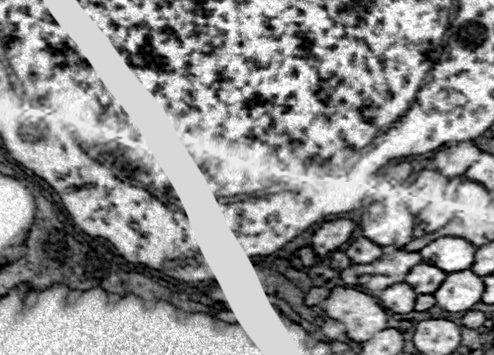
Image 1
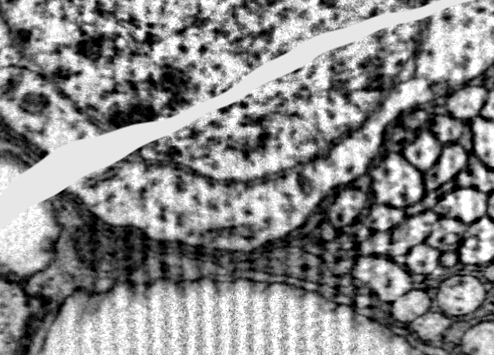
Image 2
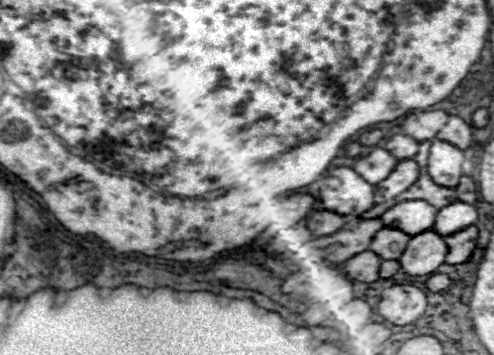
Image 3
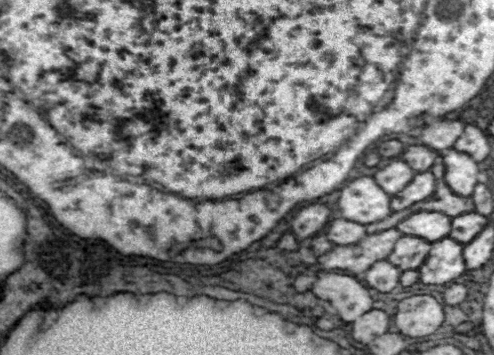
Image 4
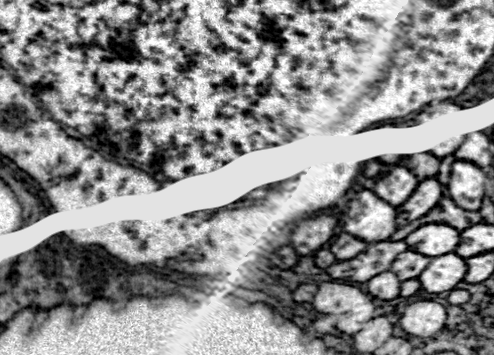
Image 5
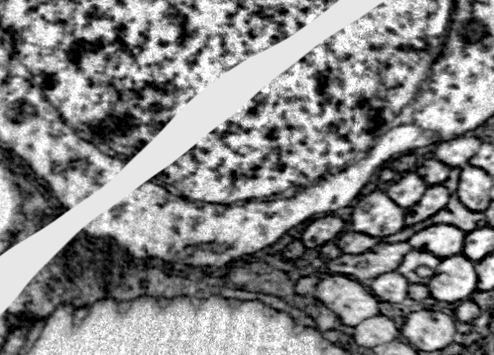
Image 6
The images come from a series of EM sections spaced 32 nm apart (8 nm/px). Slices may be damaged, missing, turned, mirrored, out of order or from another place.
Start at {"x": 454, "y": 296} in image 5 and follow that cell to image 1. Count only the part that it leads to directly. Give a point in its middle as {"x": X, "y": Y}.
{"x": 473, "y": 320}

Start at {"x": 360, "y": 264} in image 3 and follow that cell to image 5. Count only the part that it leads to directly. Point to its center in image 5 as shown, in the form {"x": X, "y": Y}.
{"x": 386, "y": 286}

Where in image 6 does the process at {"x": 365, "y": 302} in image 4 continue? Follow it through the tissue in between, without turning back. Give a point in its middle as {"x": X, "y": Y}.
{"x": 350, "y": 299}

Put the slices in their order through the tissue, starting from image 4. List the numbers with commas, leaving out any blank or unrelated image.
4, 2, 6, 3, 1, 5

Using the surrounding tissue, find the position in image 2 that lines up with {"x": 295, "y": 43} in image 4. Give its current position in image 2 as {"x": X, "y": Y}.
{"x": 308, "y": 6}

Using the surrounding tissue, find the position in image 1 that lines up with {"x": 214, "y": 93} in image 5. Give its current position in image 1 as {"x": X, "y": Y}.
{"x": 240, "y": 110}

